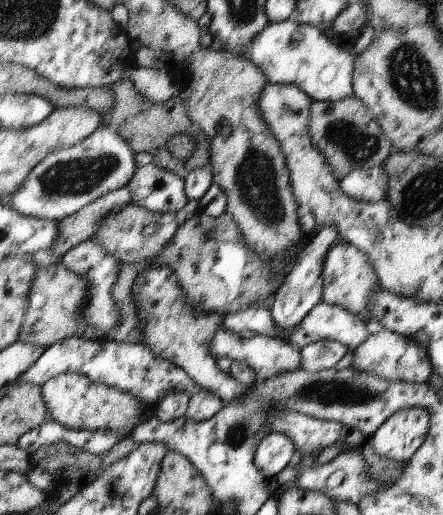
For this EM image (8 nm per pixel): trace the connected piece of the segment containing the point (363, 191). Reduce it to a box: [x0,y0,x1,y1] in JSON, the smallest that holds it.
[341,167,388,202]

